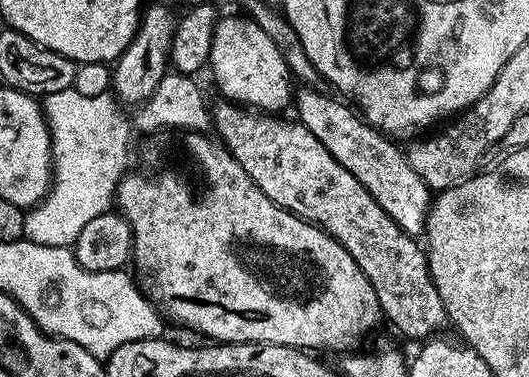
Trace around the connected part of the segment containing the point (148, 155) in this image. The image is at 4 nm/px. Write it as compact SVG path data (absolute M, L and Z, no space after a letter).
M158 132L154 138L142 150L142 170L127 173L118 183L116 195L116 210L124 221L130 225L133 238L133 265L138 265L138 270L148 277L154 278L154 287L148 290L149 297L156 303L157 309L167 319L174 322L183 322L190 330L203 334L203 339L213 340L218 344L231 342L265 342L267 346L297 346L298 349L307 352L319 352L318 350L342 350L350 352L365 334L373 335L378 321L383 321L384 315L380 308L380 300L376 300L376 288L360 272L360 264L348 256L348 252L328 232L324 232L321 226L314 226L310 222L298 218L292 212L272 204L260 188L240 168L237 160L230 155L225 146L219 144L213 137L202 132Z

